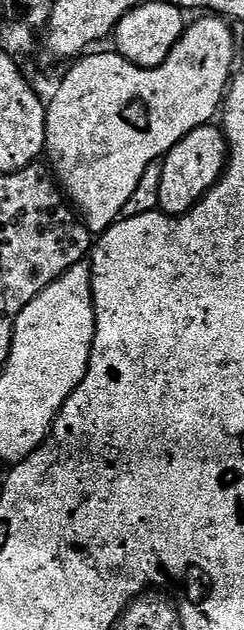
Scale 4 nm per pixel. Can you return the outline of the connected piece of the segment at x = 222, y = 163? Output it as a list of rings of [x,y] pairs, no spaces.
[[[207,124],[188,132],[161,159],[160,200],[158,209],[163,214],[186,214],[218,183],[228,161],[225,133],[217,125]]]

